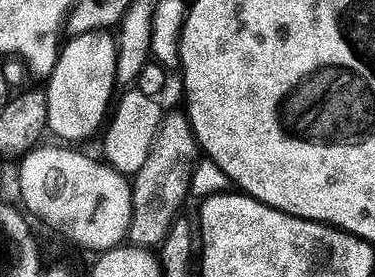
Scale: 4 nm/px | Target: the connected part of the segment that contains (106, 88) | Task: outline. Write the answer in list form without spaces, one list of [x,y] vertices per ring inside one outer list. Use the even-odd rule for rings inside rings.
[[[107,31],[71,37],[68,42],[68,45],[66,42],[62,46],[56,69],[45,85],[48,99],[47,128],[60,137],[60,142],[75,143],[71,141],[83,141],[86,137],[93,136],[98,131],[99,124],[101,129],[108,120],[113,105],[111,96],[117,93],[115,76],[118,47],[116,38]]]

